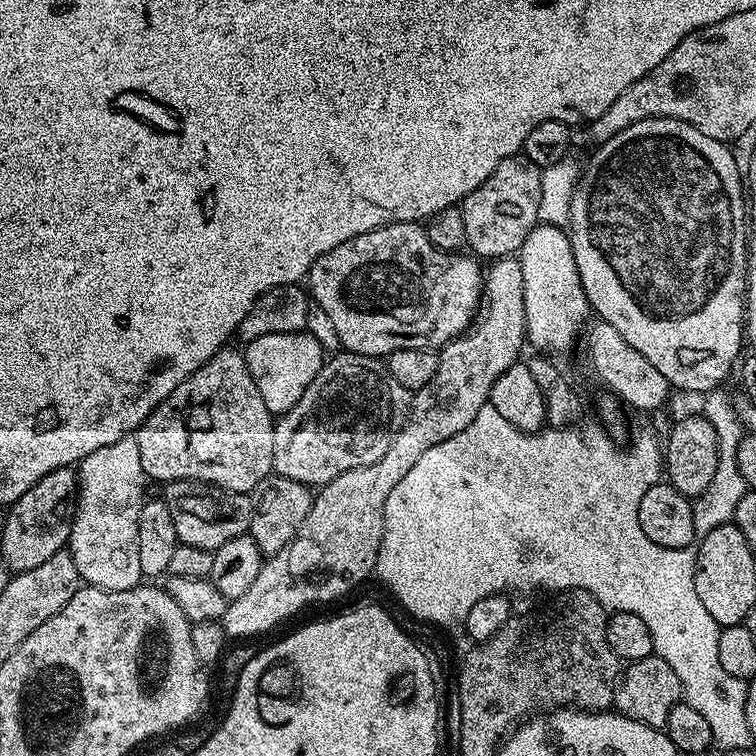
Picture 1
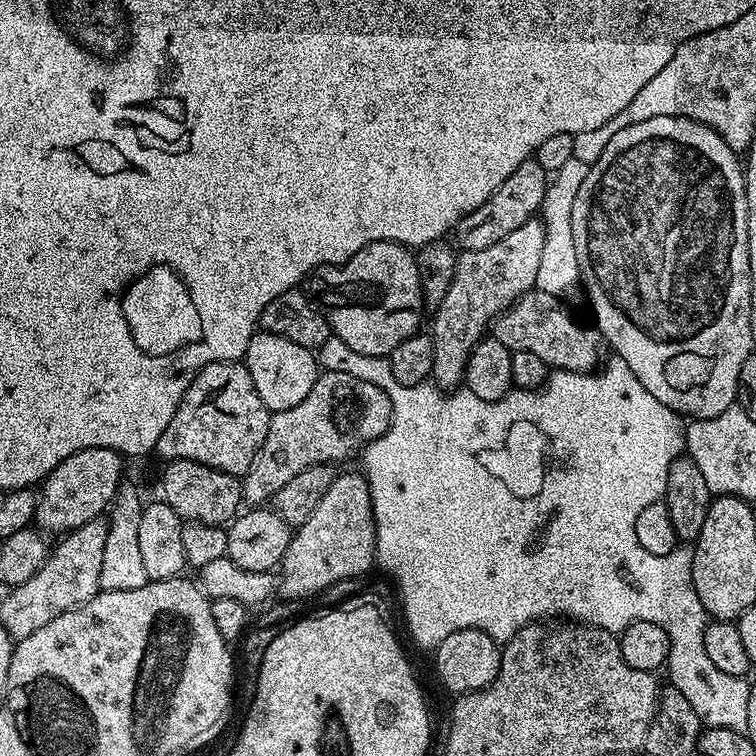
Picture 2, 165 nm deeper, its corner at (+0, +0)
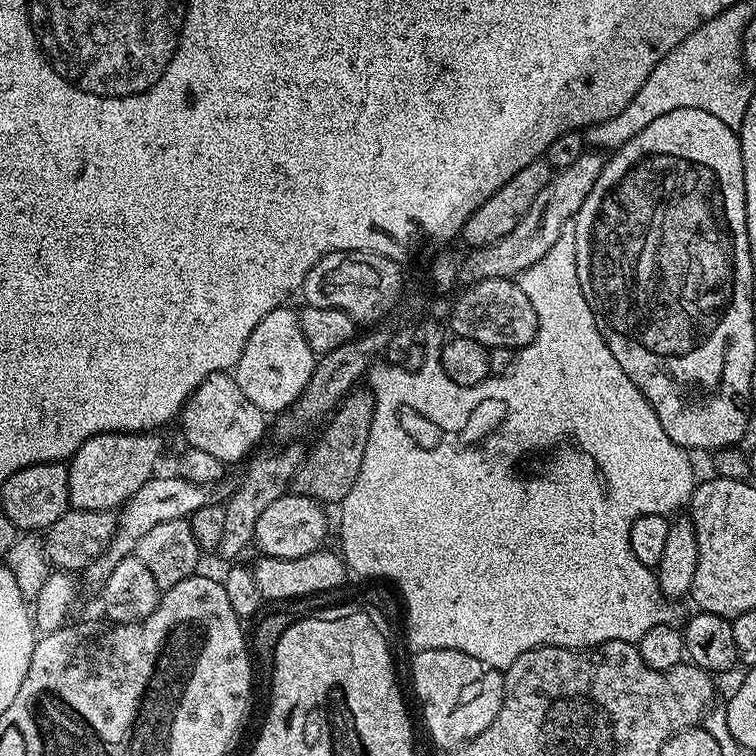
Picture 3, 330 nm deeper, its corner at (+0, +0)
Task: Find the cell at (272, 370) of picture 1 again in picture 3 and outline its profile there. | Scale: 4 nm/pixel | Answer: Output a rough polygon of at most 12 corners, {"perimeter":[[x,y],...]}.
{"perimeter":[[270,310],[234,375],[265,414],[291,408],[317,359],[299,311]]}

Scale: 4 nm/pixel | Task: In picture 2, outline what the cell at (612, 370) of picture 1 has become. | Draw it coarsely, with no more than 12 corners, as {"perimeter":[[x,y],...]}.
{"perimeter":[[533,290],[490,325],[491,339],[552,370],[590,372],[602,337],[565,301]]}

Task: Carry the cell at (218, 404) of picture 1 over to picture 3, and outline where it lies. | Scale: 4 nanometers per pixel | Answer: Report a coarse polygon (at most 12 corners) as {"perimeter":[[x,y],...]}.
{"perimeter":[[215,372],[178,417],[188,448],[225,466],[264,436],[266,414]]}

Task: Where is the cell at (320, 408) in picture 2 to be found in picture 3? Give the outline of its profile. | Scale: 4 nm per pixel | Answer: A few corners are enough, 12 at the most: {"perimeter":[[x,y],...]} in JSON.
{"perimeter":[[302,452],[258,456],[224,504],[218,552],[253,545],[254,526],[285,495]]}

